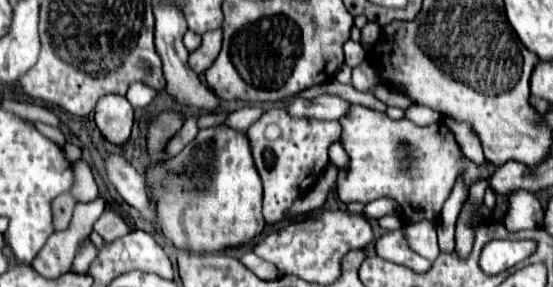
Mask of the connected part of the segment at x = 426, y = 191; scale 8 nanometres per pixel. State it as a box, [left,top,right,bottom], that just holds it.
[337,104,495,218]

